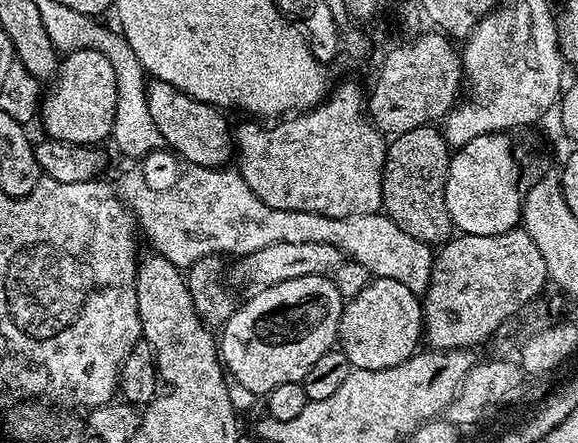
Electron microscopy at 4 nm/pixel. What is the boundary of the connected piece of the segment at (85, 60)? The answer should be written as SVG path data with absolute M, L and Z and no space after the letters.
M85 48L71 49L59 61L58 73L54 75L52 85L54 87L47 94L45 91L40 102L40 119L46 129L45 137L70 142L74 146L97 146L113 135L118 89L116 72L108 56Z

